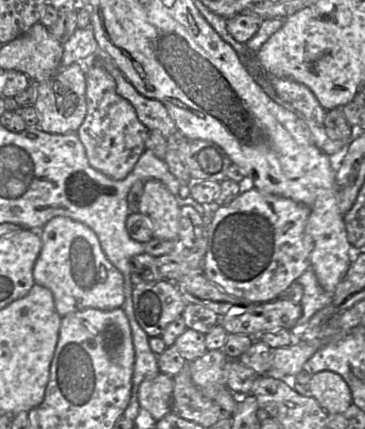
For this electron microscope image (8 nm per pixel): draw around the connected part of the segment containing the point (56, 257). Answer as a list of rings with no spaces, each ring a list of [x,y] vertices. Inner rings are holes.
[[[57,216],[43,228],[31,228],[42,240],[42,249],[33,269],[36,284],[48,288],[61,317],[87,308],[113,310],[124,303],[124,280],[107,259],[95,232],[82,222]]]

